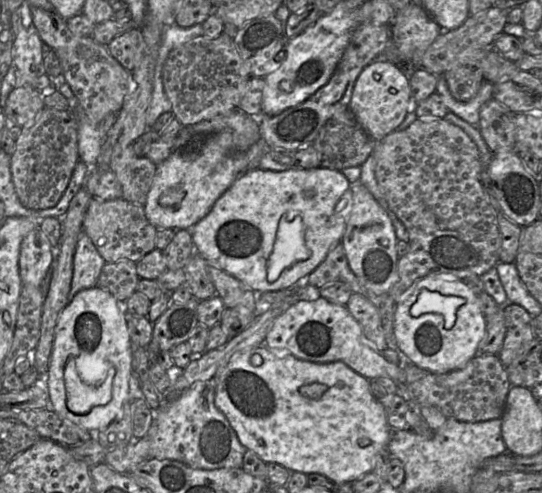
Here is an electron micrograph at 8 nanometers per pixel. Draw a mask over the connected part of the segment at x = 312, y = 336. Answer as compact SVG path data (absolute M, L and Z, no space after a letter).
M322 296L291 305L276 318L264 343L277 357L292 355L315 363L342 361L367 379L389 377L396 383L406 383L404 368L384 358L375 343L364 335L361 325L346 305L332 303Z

